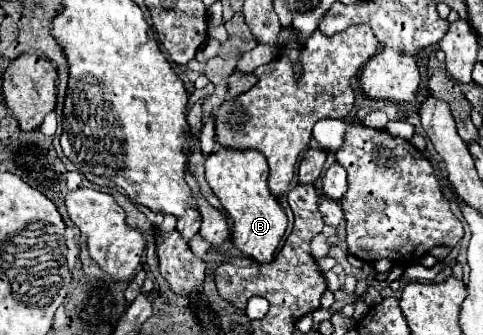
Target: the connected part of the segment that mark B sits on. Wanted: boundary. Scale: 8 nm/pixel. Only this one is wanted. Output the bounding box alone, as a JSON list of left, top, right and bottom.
[206,146,288,262]

